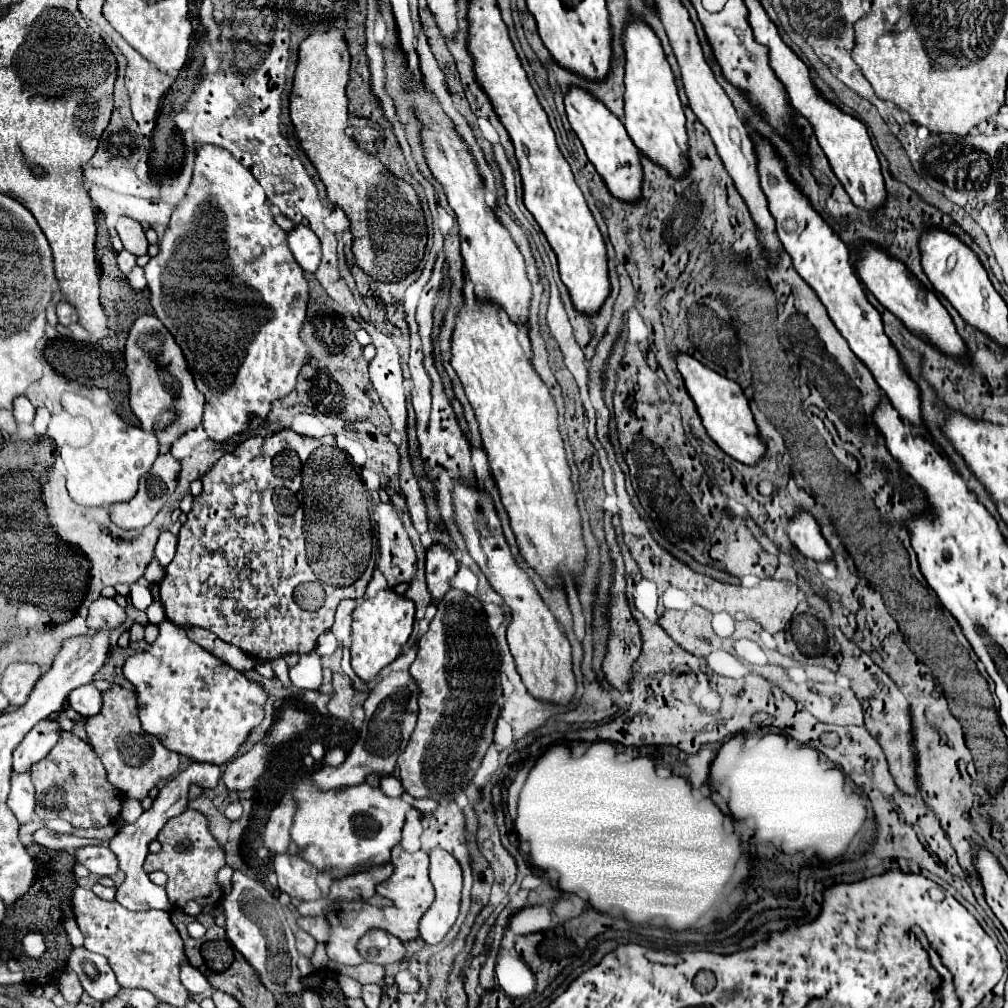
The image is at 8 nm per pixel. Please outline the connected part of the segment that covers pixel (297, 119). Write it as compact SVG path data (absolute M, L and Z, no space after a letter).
M338 29L306 37L300 43L290 93L290 119L300 147L326 185L328 199L348 215L352 235L364 235L364 241L354 239L352 245L356 265L376 281L392 283L408 277L422 261L428 237L426 221L414 189L402 179L394 179L380 161L356 149L346 137L348 69L350 53Z

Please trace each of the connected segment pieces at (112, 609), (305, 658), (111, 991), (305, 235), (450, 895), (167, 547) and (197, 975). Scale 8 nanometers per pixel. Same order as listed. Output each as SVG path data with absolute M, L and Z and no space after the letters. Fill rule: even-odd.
M100 597L90 605L90 613L88 613L88 629L96 631L100 627L118 627L122 621L126 619L124 609L114 601L114 599L106 599Z
M316 651L308 655L300 655L296 667L290 669L290 681L296 689L318 691L322 685L322 663Z
M74 947L68 957L68 965L78 973L80 983L90 997L106 1001L120 991L116 975L104 955L92 953L86 947Z
M296 225L294 229L288 231L286 239L288 239L288 247L294 259L298 261L298 265L304 271L314 273L320 263L320 241L314 235L314 231L310 231L304 225Z
M432 849L430 881L436 889L436 899L420 919L420 937L426 943L440 943L458 917L462 889L462 871L458 861L442 849Z
M162 533L158 543L156 543L156 559L160 561L160 565L168 565L172 559L174 559L174 553L176 553L176 543L178 543L178 537L172 535L172 533Z
M184 959L180 963L180 981L194 995L200 995L200 993L204 993L204 991L210 989L210 983L204 979L204 973L198 971L196 967L192 967L188 963L188 959Z

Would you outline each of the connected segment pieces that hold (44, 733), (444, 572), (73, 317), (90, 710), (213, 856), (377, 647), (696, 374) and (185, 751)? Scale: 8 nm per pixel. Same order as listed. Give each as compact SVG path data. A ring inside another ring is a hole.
M50 719L40 721L24 737L24 743L20 743L20 747L16 747L14 769L18 773L28 773L34 763L38 763L40 759L44 759L48 755L48 751L56 745L58 737L60 737L60 727L54 721L50 721Z
M430 545L426 553L426 583L432 595L432 601L444 597L450 587L452 577L458 571L456 557L444 545Z
M60 301L60 303L58 303L58 321L60 321L62 325L70 325L70 323L76 323L76 321L78 321L76 309L74 309L68 301Z
M90 683L90 685L84 685L84 687L78 687L74 689L70 695L68 695L68 705L80 713L82 717L90 717L90 715L96 715L102 707L102 699L100 699L100 691Z
M188 809L178 817L172 817L164 829L158 833L156 837L162 843L162 851L160 853L148 853L146 863L144 863L144 871L152 873L152 871L164 871L168 875L168 899L174 907L184 907L188 901L196 901L198 905L216 905L222 899L222 891L216 885L216 873L226 865L226 853L224 849L218 845L218 841L212 837L210 829L208 829L208 819L204 817L204 813Z
M382 589L376 597L364 599L352 613L352 669L362 681L372 681L386 665L390 665L408 641L414 625L414 601Z
M678 353L676 363L678 363L678 371L684 379L686 391L692 397L696 411L702 419L702 425L706 427L712 441L716 441L718 447L724 453L728 453L730 457L734 457L736 461L740 461L744 465L754 465L756 459L760 459L760 455L764 453L764 445L760 443L760 437L756 435L756 423L754 423L752 411L748 407L748 399L742 393L740 385L718 375L716 371L704 367L700 361L696 361L694 357L690 357L686 353Z
M168 619L160 623L160 635L150 649L130 655L122 671L136 689L144 731L156 735L166 749L194 761L228 763L248 733L264 719L262 707L268 699L264 687L192 643L186 631Z

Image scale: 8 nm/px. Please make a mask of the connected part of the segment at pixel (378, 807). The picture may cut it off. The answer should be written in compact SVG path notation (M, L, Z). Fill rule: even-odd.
M310 779L294 783L296 813L290 827L290 837L300 849L300 857L320 873L330 873L334 881L370 871L390 861L390 851L402 839L404 815L410 809L402 799L386 797L378 787L346 785L324 791Z

